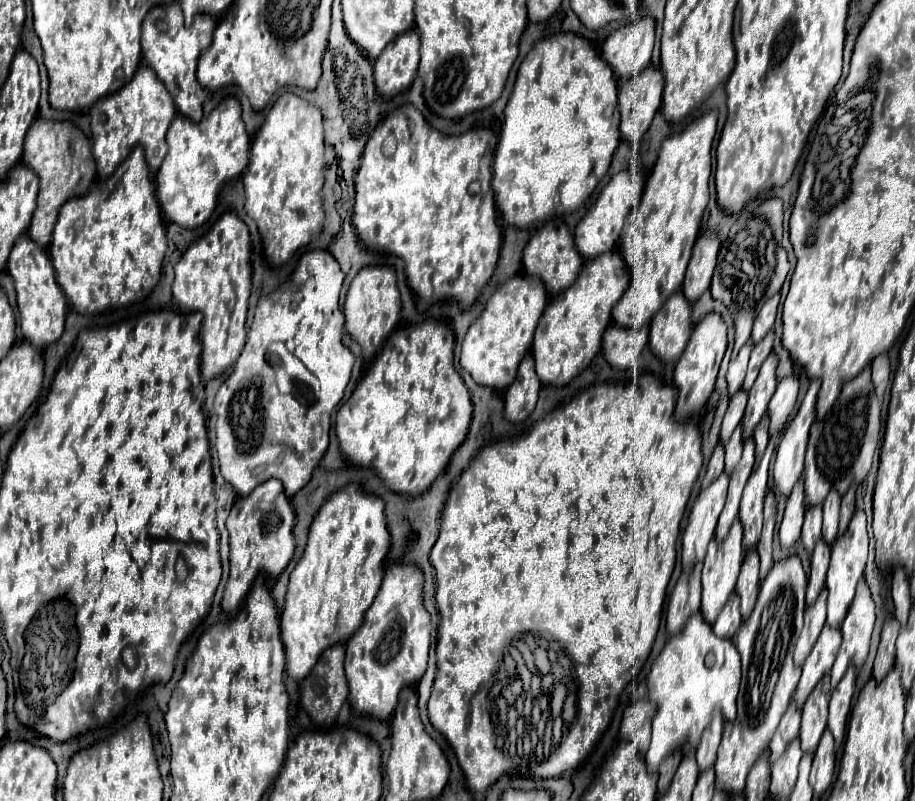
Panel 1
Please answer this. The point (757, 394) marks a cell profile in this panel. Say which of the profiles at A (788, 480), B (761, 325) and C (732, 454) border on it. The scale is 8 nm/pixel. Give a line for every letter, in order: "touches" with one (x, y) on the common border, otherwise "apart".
A: apart
B: apart
C: touches (743, 431)

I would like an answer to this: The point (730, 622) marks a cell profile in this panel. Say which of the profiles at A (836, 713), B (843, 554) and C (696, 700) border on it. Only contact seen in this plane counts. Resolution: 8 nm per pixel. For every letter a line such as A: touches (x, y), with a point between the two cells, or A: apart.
A: apart
B: apart
C: touches (714, 632)

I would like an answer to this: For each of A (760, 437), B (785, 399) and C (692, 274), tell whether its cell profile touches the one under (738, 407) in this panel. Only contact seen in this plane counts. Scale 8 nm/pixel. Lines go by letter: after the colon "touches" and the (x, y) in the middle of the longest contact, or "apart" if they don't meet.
A: apart
B: apart
C: apart

